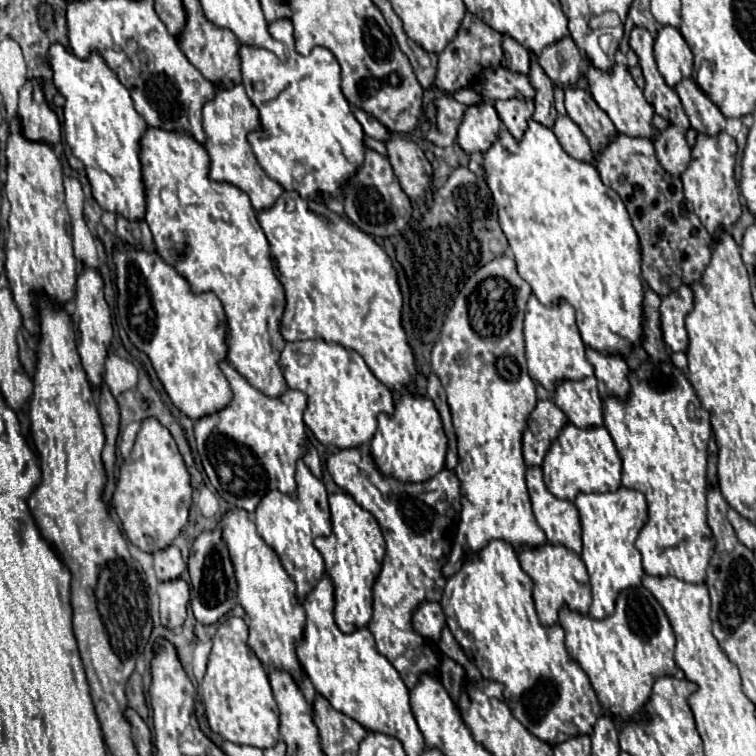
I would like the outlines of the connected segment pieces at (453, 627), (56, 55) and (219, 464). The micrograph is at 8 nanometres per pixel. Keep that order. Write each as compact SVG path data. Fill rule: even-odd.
M492 540L476 560L468 560L452 578L442 594L442 610L448 616L448 628L454 634L456 642L464 650L470 662L476 664L484 680L494 680L504 684L504 700L520 724L534 734L538 740L556 746L574 736L590 736L602 706L596 700L596 694L588 682L584 670L570 660L564 646L564 630L560 624L542 626L534 610L532 600L534 582L520 568L518 556L510 544L504 540Z
M54 44L50 46L50 66L54 70L54 84L66 98L64 154L70 166L86 172L92 196L106 212L118 214L130 222L144 220L146 186L142 180L140 140L146 134L148 124L134 110L126 86L96 52L92 52L90 58L80 60L64 46Z
M222 364L230 388L234 392L232 402L212 414L196 420L196 444L200 456L212 464L220 478L220 496L234 508L254 514L262 496L272 488L296 496L296 462L306 454L306 424L304 410L308 406L306 394L288 390L282 398L268 398L246 382L230 364Z

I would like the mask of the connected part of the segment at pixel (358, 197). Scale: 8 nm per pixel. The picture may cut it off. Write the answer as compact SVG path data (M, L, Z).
M370 148L366 150L364 166L346 182L342 192L344 192L344 210L348 220L354 226L358 226L362 232L366 234L372 232L370 236L378 236L378 238L396 236L406 228L406 224L412 218L410 198L402 192L388 158L380 156Z

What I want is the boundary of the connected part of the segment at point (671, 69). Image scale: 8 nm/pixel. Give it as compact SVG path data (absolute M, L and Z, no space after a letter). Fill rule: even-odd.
M664 26L658 32L654 44L654 56L658 62L658 70L670 88L676 88L682 80L692 76L694 58L686 40L682 40L678 28Z

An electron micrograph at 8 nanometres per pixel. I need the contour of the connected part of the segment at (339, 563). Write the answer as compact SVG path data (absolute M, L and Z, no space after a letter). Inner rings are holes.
M332 494L332 534L328 538L316 538L314 544L320 550L326 572L334 584L334 620L342 632L354 632L366 628L372 618L372 586L380 574L386 544L376 518L360 508L350 494Z

